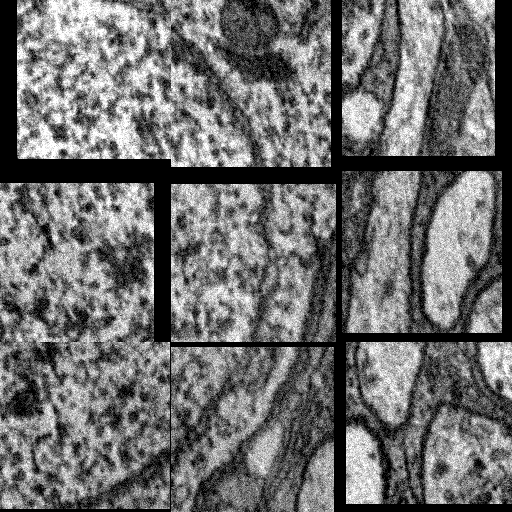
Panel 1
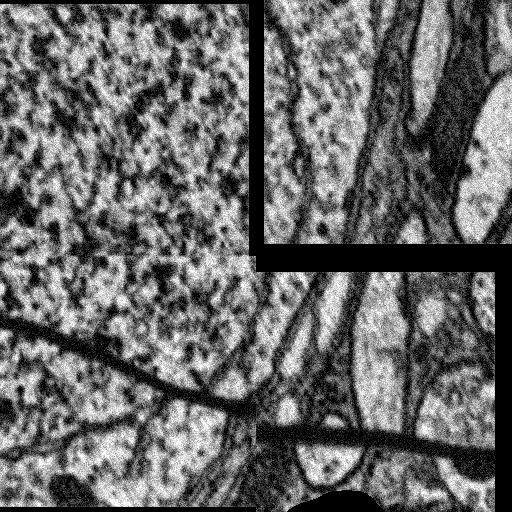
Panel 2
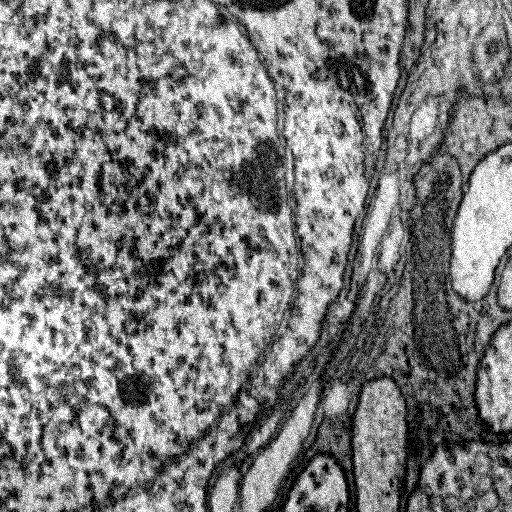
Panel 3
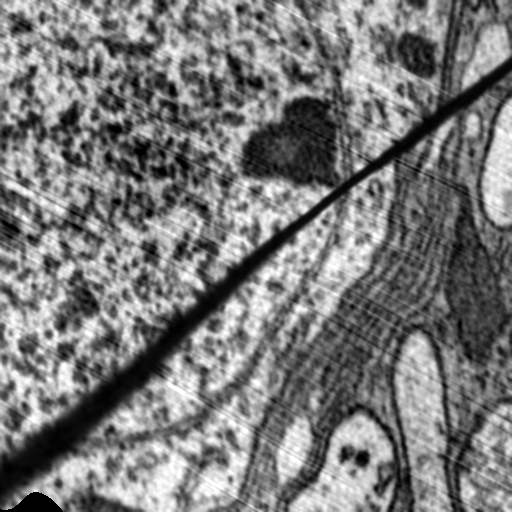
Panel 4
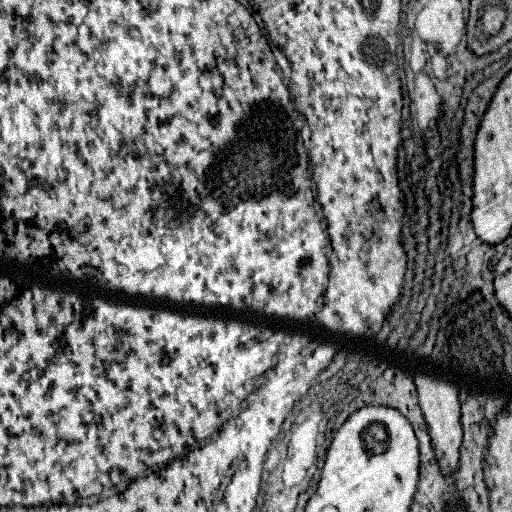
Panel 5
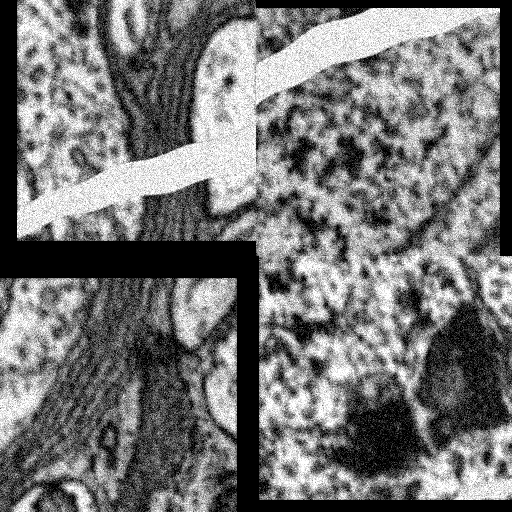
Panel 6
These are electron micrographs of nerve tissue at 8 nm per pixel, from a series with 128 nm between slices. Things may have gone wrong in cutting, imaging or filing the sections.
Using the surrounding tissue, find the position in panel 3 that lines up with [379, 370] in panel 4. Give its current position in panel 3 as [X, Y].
[345, 431]

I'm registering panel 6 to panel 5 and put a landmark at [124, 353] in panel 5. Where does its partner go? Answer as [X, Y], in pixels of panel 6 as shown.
[320, 155]

